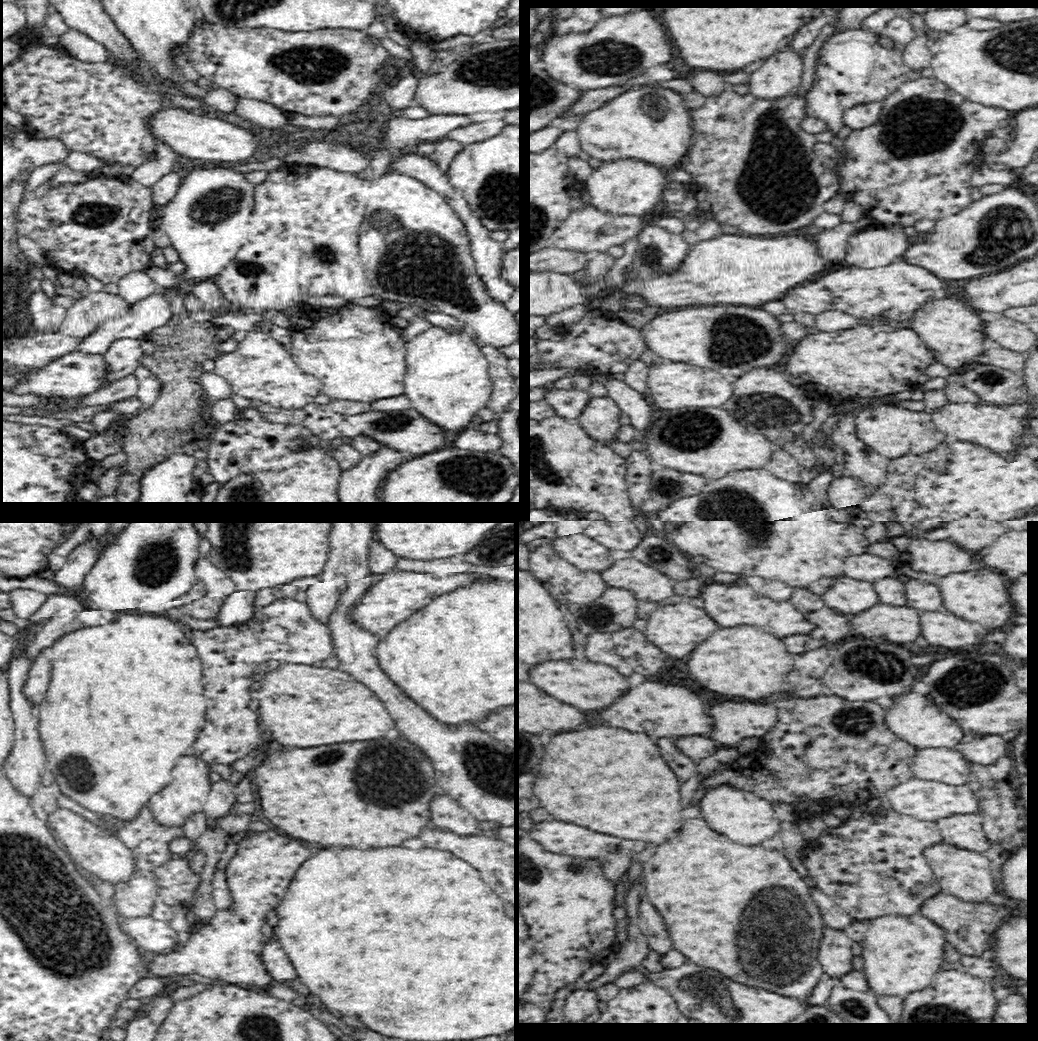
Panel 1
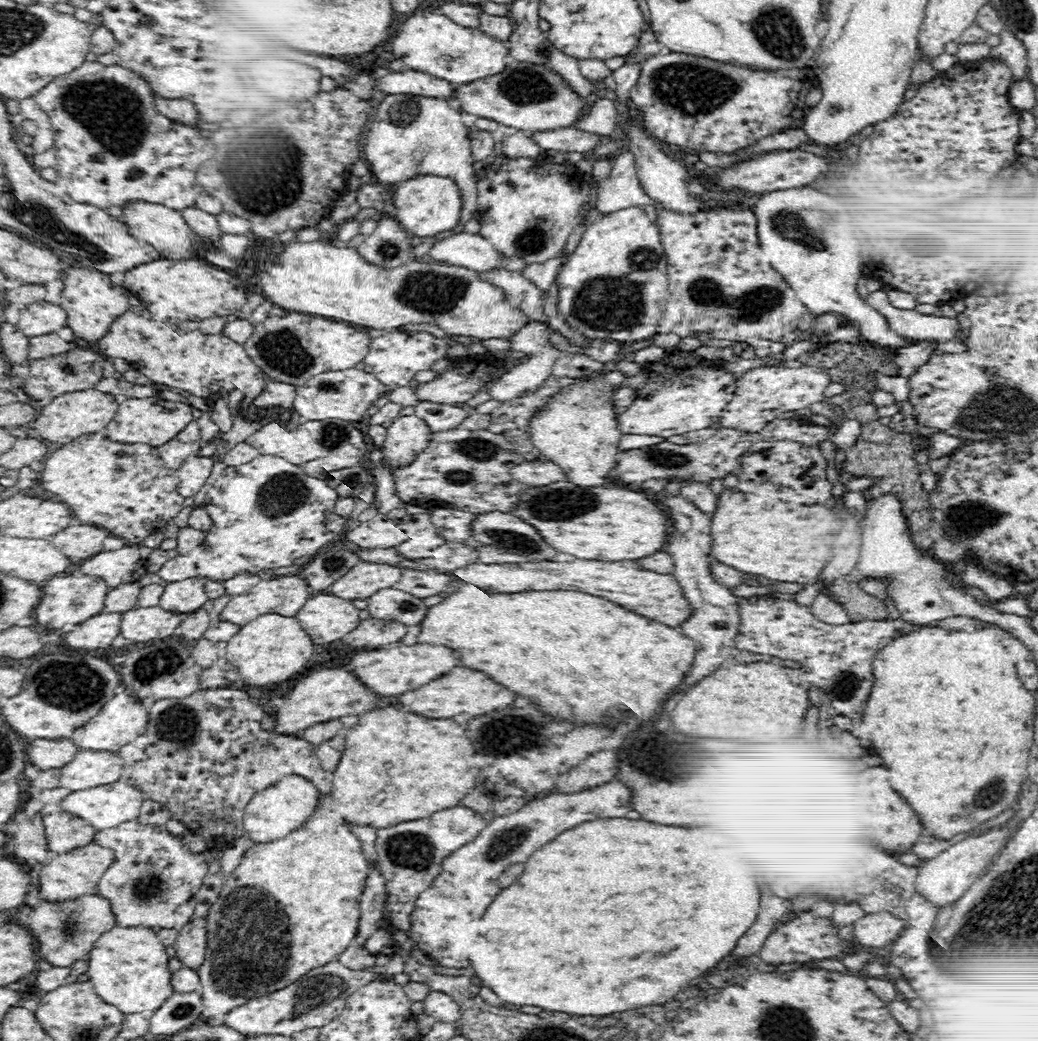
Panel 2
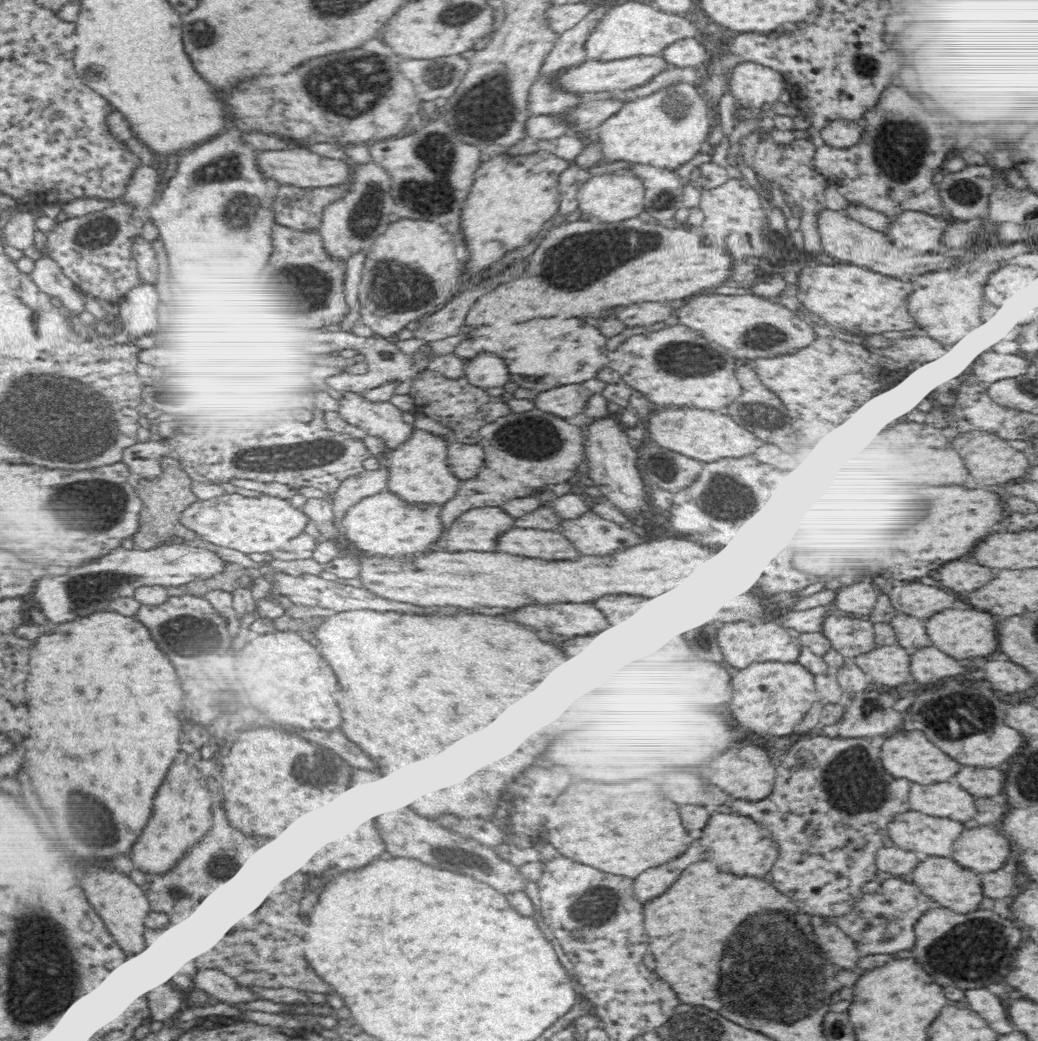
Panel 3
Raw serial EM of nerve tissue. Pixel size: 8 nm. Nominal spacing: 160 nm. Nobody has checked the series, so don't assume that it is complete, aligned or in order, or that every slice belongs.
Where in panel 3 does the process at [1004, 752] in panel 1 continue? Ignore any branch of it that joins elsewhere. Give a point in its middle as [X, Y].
[981, 782]

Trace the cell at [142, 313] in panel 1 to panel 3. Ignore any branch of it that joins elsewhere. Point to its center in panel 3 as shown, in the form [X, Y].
[215, 226]

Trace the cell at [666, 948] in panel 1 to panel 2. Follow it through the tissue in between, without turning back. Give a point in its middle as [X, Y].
[371, 907]

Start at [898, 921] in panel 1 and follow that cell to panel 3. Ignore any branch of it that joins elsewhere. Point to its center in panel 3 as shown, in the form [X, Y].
[894, 1004]

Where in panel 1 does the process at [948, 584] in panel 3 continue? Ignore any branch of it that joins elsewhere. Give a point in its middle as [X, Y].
[973, 532]

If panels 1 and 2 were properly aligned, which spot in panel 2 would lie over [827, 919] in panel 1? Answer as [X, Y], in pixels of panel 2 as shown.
[196, 926]

